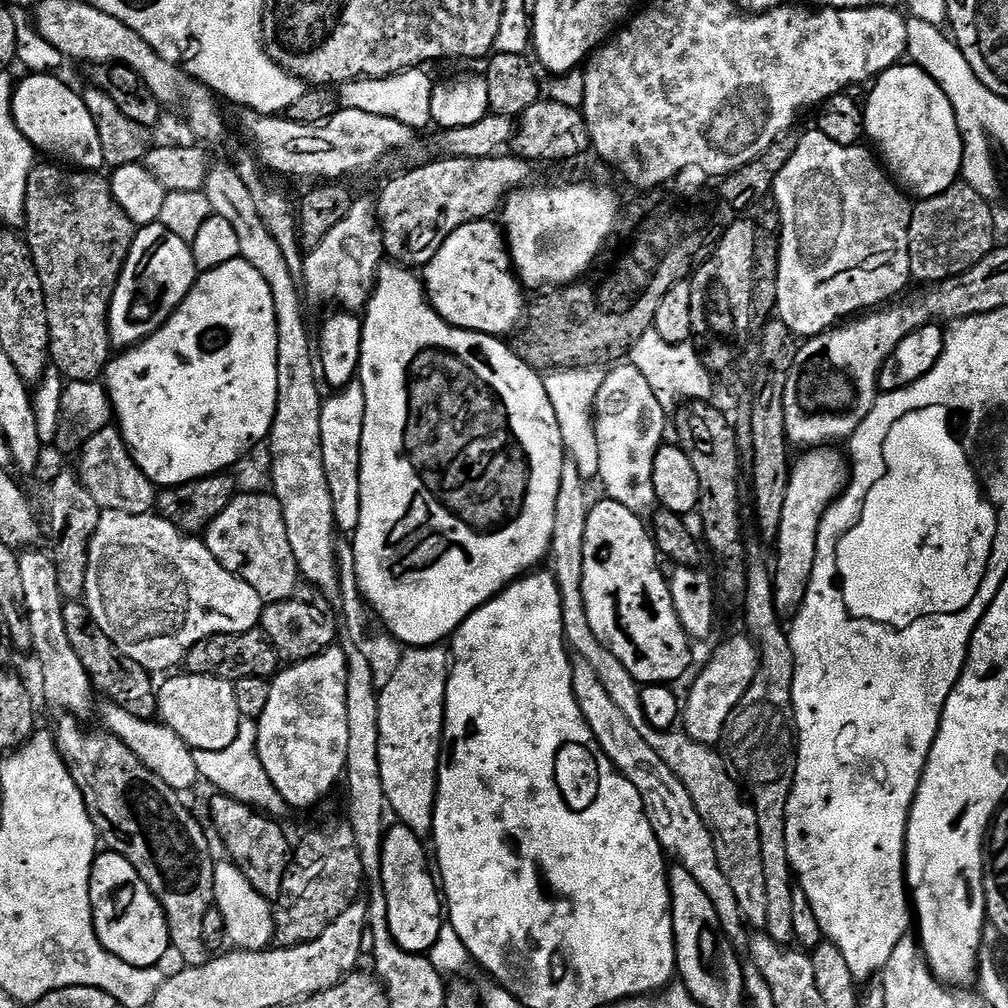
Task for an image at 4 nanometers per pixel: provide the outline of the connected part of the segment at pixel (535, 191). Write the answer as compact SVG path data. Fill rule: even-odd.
M556 184L553 188L532 188L533 186L525 186L515 189L508 194L507 200L502 205L502 228L506 233L508 241L508 255L512 257L512 267L523 287L540 288L536 290L544 290L549 286L563 286L566 284L577 283L588 272L588 267L595 262L600 256L600 251L608 244L608 239L616 232L616 223L620 220L620 200L608 188L595 188L592 184Z

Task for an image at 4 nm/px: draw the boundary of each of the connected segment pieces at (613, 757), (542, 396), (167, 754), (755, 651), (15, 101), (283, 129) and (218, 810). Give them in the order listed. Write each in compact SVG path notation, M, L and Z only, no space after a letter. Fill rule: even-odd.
M581 658L572 661L572 685L574 698L594 734L594 738L602 746L602 750L610 758L610 762L630 782L634 782L634 790L642 794L642 802L646 814L650 818L650 826L669 857L676 859L679 867L690 870L694 882L702 886L702 891L709 896L710 903L718 914L718 922L731 942L732 947L744 950L750 944L750 928L739 909L738 901L734 896L733 887L727 881L727 874L722 872L718 862L718 851L712 832L706 822L699 816L691 801L686 787L674 776L669 766L658 758L653 747L649 745L631 726L626 715L618 710L618 705L606 692L594 666Z
M384 262L376 273L376 288L372 291L372 297L368 299L368 306L362 316L364 333L362 334L362 358L360 359L360 370L358 381L365 392L365 402L362 405L364 411L364 425L358 428L360 433L360 514L355 517L356 537L350 540L354 562L356 563L356 580L360 584L360 595L364 597L369 609L377 617L384 619L383 627L387 629L394 639L400 641L401 645L408 648L431 648L445 643L459 628L474 610L481 608L486 602L490 602L509 584L519 580L521 576L527 576L533 570L539 569L540 564L549 559L552 551L552 539L554 538L555 506L558 503L558 492L562 481L562 468L566 459L566 449L562 438L562 429L558 426L558 414L554 414L554 405L550 402L550 394L546 394L544 376L521 360L511 347L504 345L505 341L499 336L488 336L484 332L471 332L465 328L455 328L447 324L439 314L434 311L432 304L428 301L424 290L424 281L413 269L395 262Z
M108 702L105 705L103 727L113 736L117 736L126 746L130 746L130 750L134 750L140 761L150 770L154 770L154 774L158 774L158 778L162 778L166 786L170 786L178 793L187 794L195 784L198 784L192 757L193 749L189 748L186 742L182 742L182 738L178 738L174 730L170 730L164 723L155 719L134 718L134 714L122 710L122 706L117 704Z
M747 634L732 636L725 644L720 644L712 652L712 657L704 664L704 669L696 676L688 701L682 704L682 731L694 742L716 746L724 739L724 727L730 714L742 702L750 682L760 665L760 650L755 640Z
M28 74L25 80L15 85L12 94L12 113L18 130L29 140L37 153L46 155L56 162L63 162L76 170L100 172L105 167L102 154L102 142L98 139L98 126L94 126L94 118L90 110L86 110L86 102L79 91L75 92L68 84L63 84L56 74Z
M341 107L325 124L299 124L283 115L261 116L258 112L249 111L244 120L248 127L248 136L256 147L255 155L267 168L273 168L284 176L320 176L321 181L336 182L340 176L352 176L355 172L364 172L375 164L380 164L391 152L400 152L412 144L414 130L392 118L382 118L378 114L366 114L363 110L350 110Z
M216 794L213 797L208 806L212 810L212 820L216 823L216 832L220 835L225 850L228 851L227 859L236 864L238 870L242 870L242 874L246 874L246 882L250 882L250 886L254 886L258 894L265 896L269 902L275 901L282 890L282 878L286 878L286 870L292 863L294 855L293 845L291 843L288 845L288 836L280 829L281 821L267 814L261 814L249 804L243 804L229 796Z

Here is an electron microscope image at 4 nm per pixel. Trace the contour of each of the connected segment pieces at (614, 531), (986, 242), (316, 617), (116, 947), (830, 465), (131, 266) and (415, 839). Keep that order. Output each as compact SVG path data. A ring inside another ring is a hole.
M602 498L597 504L595 501L589 507L583 547L582 595L590 628L598 642L618 658L618 662L625 666L639 685L668 686L673 683L671 680L680 680L687 674L692 664L693 645L679 621L675 600L671 598L669 577L660 569L661 561L649 525L640 520L643 519L637 513L609 498Z
M963 182L934 198L921 199L912 209L910 222L912 280L921 280L921 285L931 286L978 266L978 262L990 255L998 244L992 207L978 190Z
M304 586L291 600L264 605L262 627L281 661L297 664L322 654L337 643L338 612L337 609L336 612L332 609L332 604L333 601L323 592L318 592L311 586Z
M104 850L97 855L90 878L90 906L98 942L110 950L114 958L122 958L122 962L130 962L130 966L155 968L164 955L169 955L172 939L166 914L150 886L142 882L138 870L134 870L122 854Z
M821 446L819 448L810 448L801 451L801 456L795 457L792 473L790 474L790 490L786 490L786 510L784 511L784 523L780 526L780 535L776 537L774 541L774 547L776 547L776 564L774 560L774 571L772 574L772 589L774 590L774 606L776 612L779 614L781 621L791 622L796 619L796 616L802 610L802 606L806 602L806 590L810 590L810 574L814 574L814 558L818 554L818 530L820 529L820 523L822 518L826 514L826 510L830 507L834 501L839 500L844 494L844 489L848 487L848 481L850 479L850 464L844 456L839 452L839 447L836 446Z
M159 222L143 225L136 233L108 311L113 345L127 350L141 344L147 336L153 336L188 297L188 291L196 285L197 275L196 254L189 241L178 238L178 234L170 234Z
M404 822L387 829L382 846L382 884L386 894L390 934L404 952L431 953L438 934L446 923L442 915L442 892L435 875L428 873L430 852L424 849L420 836Z

